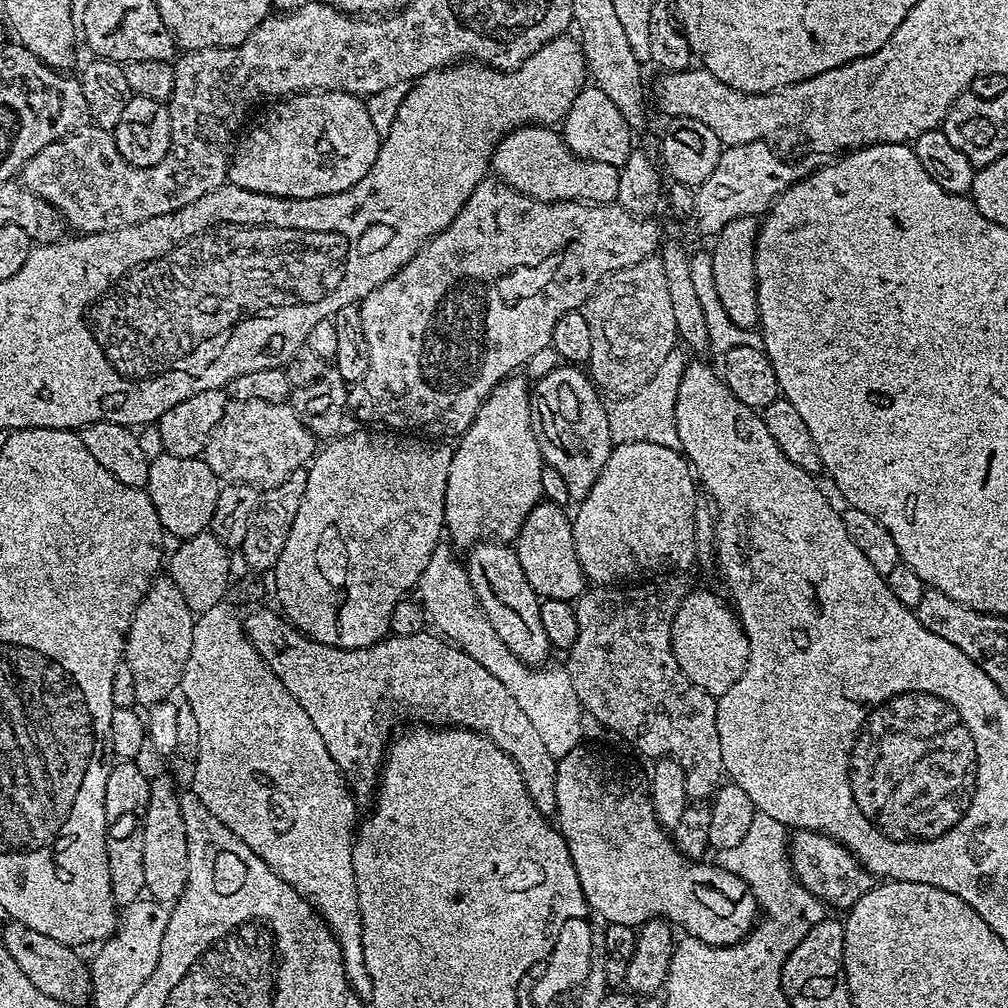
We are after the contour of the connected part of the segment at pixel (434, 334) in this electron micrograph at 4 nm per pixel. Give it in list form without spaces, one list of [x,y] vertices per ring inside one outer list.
[[[485,178],[466,198],[466,206],[458,210],[458,218],[446,226],[436,236],[431,236],[425,244],[382,286],[362,301],[359,301],[362,314],[362,330],[366,333],[366,342],[370,346],[370,366],[366,366],[366,374],[357,384],[348,389],[348,412],[356,415],[364,426],[383,426],[388,430],[407,430],[412,434],[423,434],[428,438],[459,438],[474,422],[481,402],[492,393],[502,380],[508,379],[527,360],[535,358],[539,352],[548,352],[554,326],[558,318],[567,312],[583,309],[584,303],[598,286],[602,278],[611,272],[626,270],[626,266],[634,266],[646,258],[657,255],[661,248],[662,235],[657,221],[652,218],[634,216],[621,204],[593,204],[583,200],[538,200],[534,196],[524,196],[516,188],[511,188],[499,178]]]

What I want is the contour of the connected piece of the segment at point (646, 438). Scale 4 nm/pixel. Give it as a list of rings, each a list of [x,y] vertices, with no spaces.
[[[680,350],[666,354],[666,362],[658,366],[658,374],[642,386],[633,396],[625,396],[615,401],[616,405],[608,408],[610,434],[616,444],[657,443],[658,446],[679,449],[678,426],[676,425],[676,399],[678,386],[682,386],[682,374],[686,357]]]

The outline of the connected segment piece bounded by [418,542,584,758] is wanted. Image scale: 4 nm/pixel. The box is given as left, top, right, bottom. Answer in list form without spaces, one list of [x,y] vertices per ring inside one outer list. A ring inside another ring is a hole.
[[[441,542],[430,554],[430,562],[426,562],[426,570],[422,570],[418,585],[418,603],[424,609],[427,619],[436,623],[435,631],[443,639],[453,643],[474,662],[486,666],[510,695],[518,701],[518,707],[530,718],[542,742],[546,742],[546,750],[557,758],[570,754],[570,750],[581,747],[584,736],[584,724],[580,721],[582,709],[578,702],[578,694],[574,694],[574,686],[568,677],[567,667],[548,668],[549,666],[533,666],[523,664],[510,650],[506,650],[506,642],[494,634],[494,626],[484,617],[480,603],[476,600],[474,590],[470,586],[467,567],[456,561],[457,553],[453,545]]]

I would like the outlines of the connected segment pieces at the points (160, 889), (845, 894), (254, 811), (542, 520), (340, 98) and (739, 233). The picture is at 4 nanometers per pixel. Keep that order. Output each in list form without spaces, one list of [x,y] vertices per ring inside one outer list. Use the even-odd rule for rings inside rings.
[[[154,776],[150,781],[150,802],[142,813],[140,831],[143,834],[142,862],[145,867],[145,889],[155,900],[161,903],[174,902],[180,896],[186,884],[186,870],[188,869],[189,854],[186,852],[186,826],[182,820],[182,810],[178,788],[164,776]]]
[[[805,828],[793,831],[788,841],[788,863],[796,874],[796,880],[810,890],[829,909],[853,908],[874,886],[874,877],[861,866],[860,861],[846,845],[838,843],[825,832],[811,832]]]
[[[222,603],[195,617],[194,642],[190,645],[190,658],[186,658],[186,670],[180,683],[183,703],[188,704],[190,710],[194,710],[194,718],[198,721],[198,758],[194,761],[193,768],[196,769],[192,772],[191,791],[195,792],[197,798],[203,802],[206,810],[210,810],[210,814],[214,814],[214,818],[218,818],[218,822],[222,822],[230,831],[238,834],[238,838],[242,838],[242,842],[246,842],[246,846],[250,846],[250,850],[254,850],[254,854],[258,854],[258,858],[262,858],[262,862],[266,862],[266,866],[270,866],[270,870],[274,870],[274,874],[281,876],[287,884],[292,884],[297,894],[304,897],[320,913],[320,917],[332,929],[340,944],[344,955],[344,969],[353,990],[361,998],[371,997],[370,974],[366,970],[366,958],[362,958],[362,914],[358,908],[358,886],[354,882],[354,866],[352,865],[352,842],[358,827],[356,799],[352,797],[352,792],[349,790],[344,776],[338,770],[334,758],[330,758],[330,750],[326,750],[326,742],[322,742],[318,730],[314,727],[314,722],[310,722],[306,710],[302,710],[302,706],[298,706],[298,702],[294,702],[294,694],[290,694],[286,690],[286,686],[282,686],[282,682],[278,682],[278,678],[270,670],[270,666],[266,666],[266,662],[262,662],[258,650],[254,650],[254,646],[248,641],[248,635],[244,633],[243,623],[228,607],[227,603]]]
[[[541,499],[534,510],[530,510],[522,530],[515,538],[514,547],[518,562],[522,562],[522,574],[526,574],[526,582],[534,586],[538,595],[546,600],[575,602],[586,590],[586,577],[575,549],[573,521],[569,513],[564,511],[561,505]]]
[[[297,92],[277,104],[280,105],[277,108],[270,109],[265,114],[264,121],[261,124],[254,125],[252,129],[249,127],[243,133],[239,143],[235,145],[232,153],[232,162],[228,165],[227,183],[231,187],[250,190],[251,192],[261,192],[263,196],[282,196],[286,200],[309,200],[315,196],[329,196],[330,194],[338,194],[339,192],[350,190],[350,186],[354,186],[354,182],[362,179],[366,174],[366,170],[370,170],[370,166],[374,166],[374,158],[380,149],[382,136],[374,128],[373,123],[370,122],[367,106],[361,97],[350,94],[349,92]]]
[[[744,217],[728,223],[717,233],[714,250],[711,249],[711,265],[714,266],[714,282],[718,298],[725,306],[731,321],[740,328],[753,329],[759,323],[756,290],[756,238],[759,223],[753,217]]]

